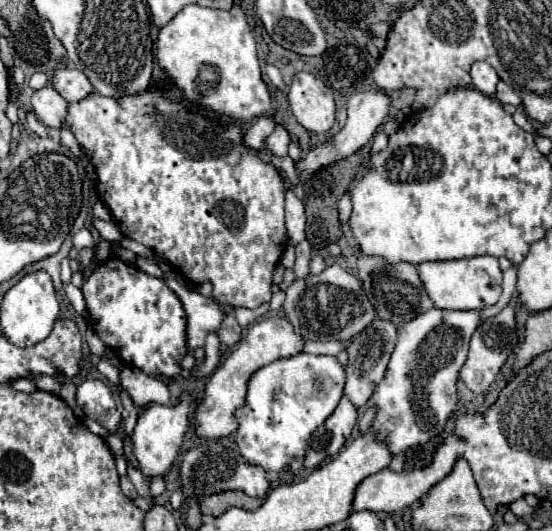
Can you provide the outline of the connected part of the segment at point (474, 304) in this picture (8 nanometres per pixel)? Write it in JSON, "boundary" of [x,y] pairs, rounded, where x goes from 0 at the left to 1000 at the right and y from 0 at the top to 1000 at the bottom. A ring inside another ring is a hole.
{"boundary":[[[859,482],[830,490],[790,490],[757,501],[761,527],[790,580],[804,584],[873,584],[895,576],[909,554],[909,508],[895,482]]]}

